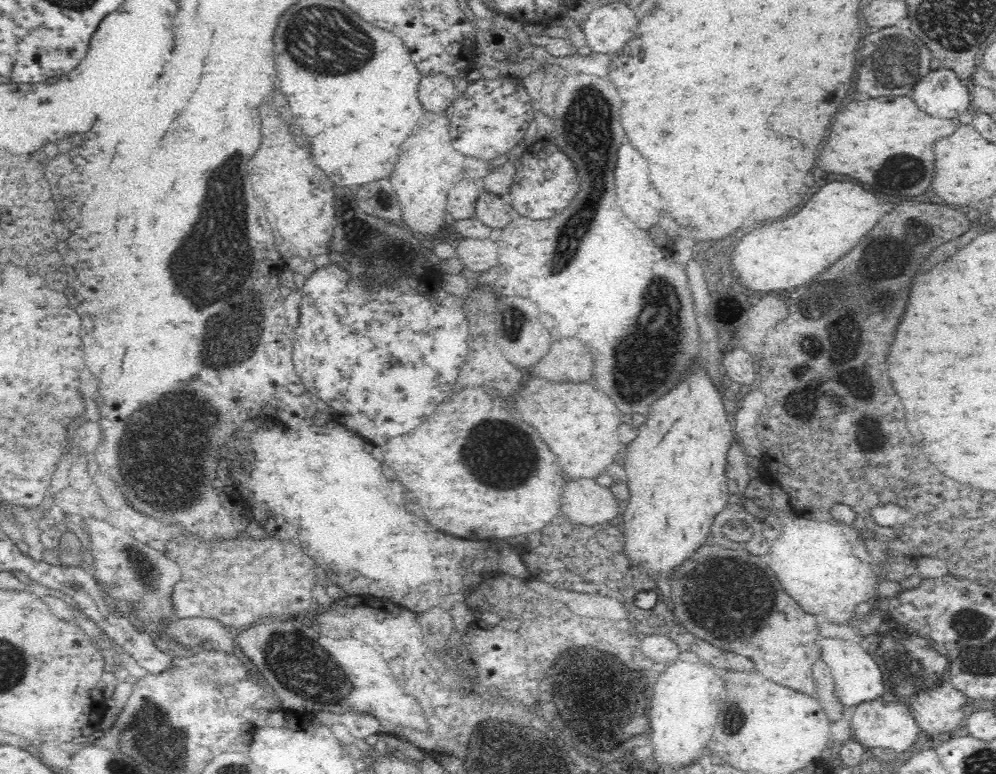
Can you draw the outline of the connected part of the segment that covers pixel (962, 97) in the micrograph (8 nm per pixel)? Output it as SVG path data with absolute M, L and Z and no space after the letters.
M934 67L918 79L911 95L934 118L956 120L972 113L969 88L950 69Z

